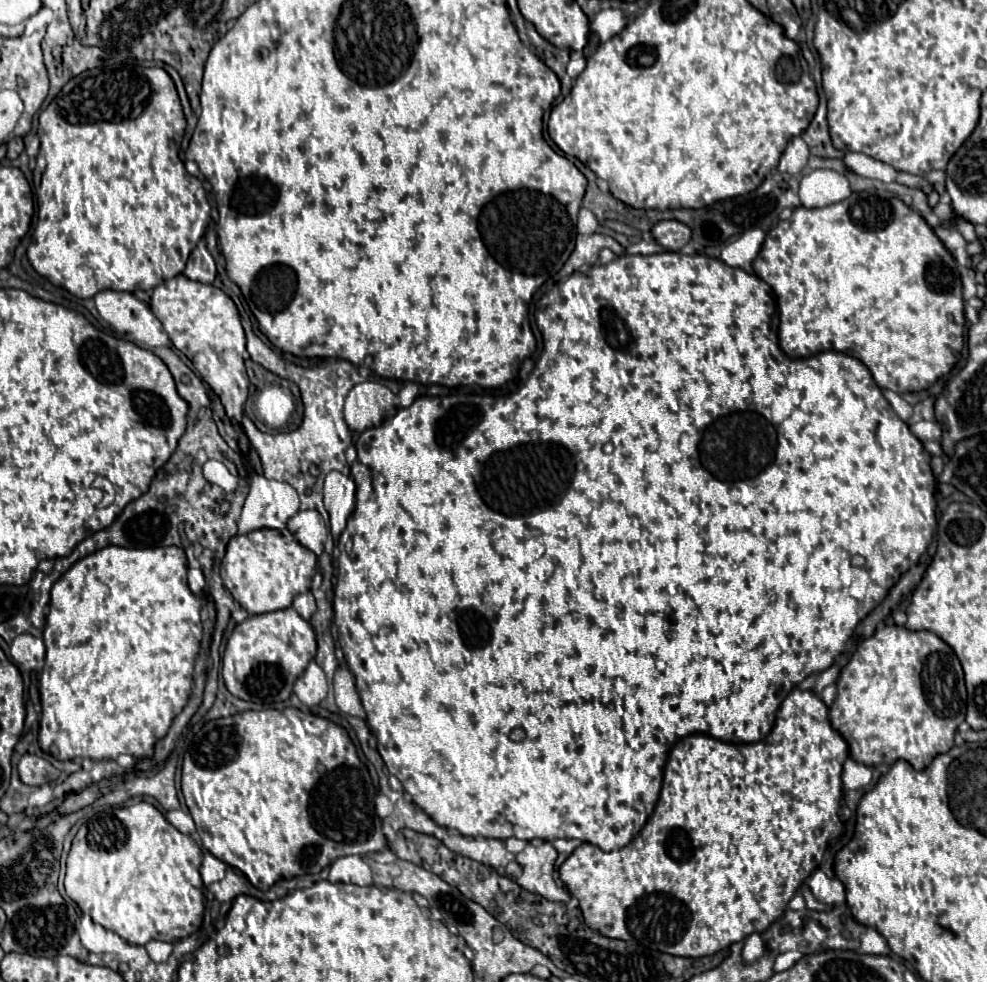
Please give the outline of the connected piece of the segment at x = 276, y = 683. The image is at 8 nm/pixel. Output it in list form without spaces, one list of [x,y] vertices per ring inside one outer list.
[[[293,607],[251,615],[233,629],[227,641],[221,669],[223,681],[229,693],[243,701],[259,705],[285,703],[291,697],[295,679],[305,671],[309,661],[315,657],[315,651],[315,633]]]

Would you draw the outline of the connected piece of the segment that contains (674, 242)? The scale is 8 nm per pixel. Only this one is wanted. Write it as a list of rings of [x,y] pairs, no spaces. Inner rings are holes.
[[[659,221],[651,227],[651,235],[657,245],[661,245],[667,251],[679,251],[689,243],[691,229],[679,221]]]

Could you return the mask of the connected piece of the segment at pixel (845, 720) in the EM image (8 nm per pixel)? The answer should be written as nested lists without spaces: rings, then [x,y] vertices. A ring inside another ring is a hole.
[[[885,625],[885,627],[877,629],[871,637],[863,639],[859,643],[859,647],[855,649],[851,661],[841,669],[841,675],[837,679],[837,697],[835,697],[835,701],[833,701],[831,709],[829,709],[829,719],[831,719],[833,729],[839,731],[843,735],[843,739],[847,741],[849,757],[855,759],[857,763],[877,767],[877,765],[883,765],[883,763],[893,765],[895,761],[903,759],[903,761],[911,763],[915,771],[923,771],[925,767],[929,767],[929,763],[935,759],[935,755],[947,753],[953,747],[955,731],[957,731],[959,723],[965,721],[965,705],[967,705],[967,691],[965,691],[965,681],[963,681],[963,669],[961,669],[961,663],[959,663],[957,655],[953,653],[953,649],[931,631],[909,631],[905,627],[897,627],[897,625],[889,627],[889,625]]]

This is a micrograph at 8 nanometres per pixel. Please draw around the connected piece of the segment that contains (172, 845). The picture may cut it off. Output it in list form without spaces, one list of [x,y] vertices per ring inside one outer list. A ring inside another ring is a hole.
[[[141,801],[131,807],[109,807],[81,825],[67,857],[65,891],[95,923],[133,945],[145,945],[151,939],[171,943],[189,937],[201,927],[205,907],[199,867],[201,847],[195,839],[177,831],[151,803]]]

